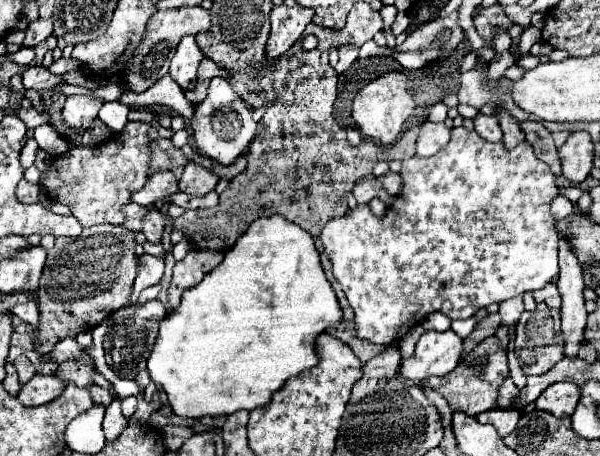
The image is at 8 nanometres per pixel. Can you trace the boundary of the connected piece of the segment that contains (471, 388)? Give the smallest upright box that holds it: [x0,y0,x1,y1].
[427,337,509,415]

